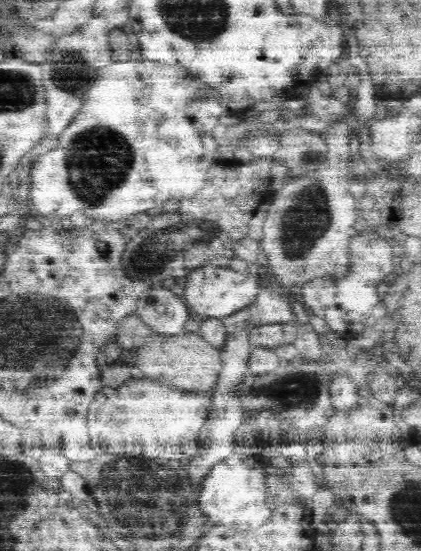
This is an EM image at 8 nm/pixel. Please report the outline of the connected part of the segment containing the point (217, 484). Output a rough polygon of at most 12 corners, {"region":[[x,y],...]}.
{"region":[[222,460],[204,480],[214,524],[254,528],[270,516],[267,464]]}

